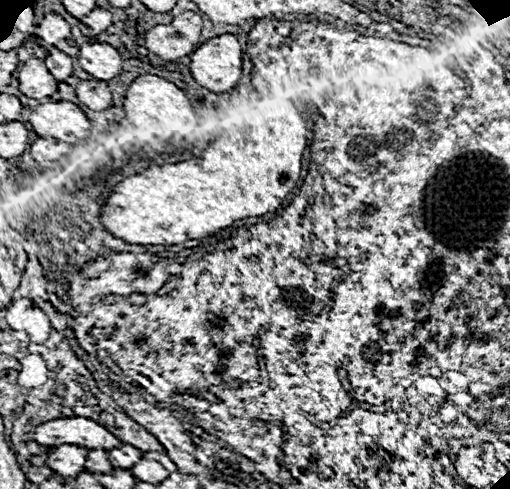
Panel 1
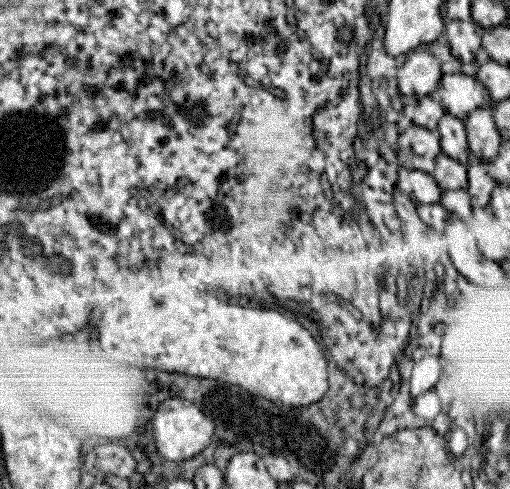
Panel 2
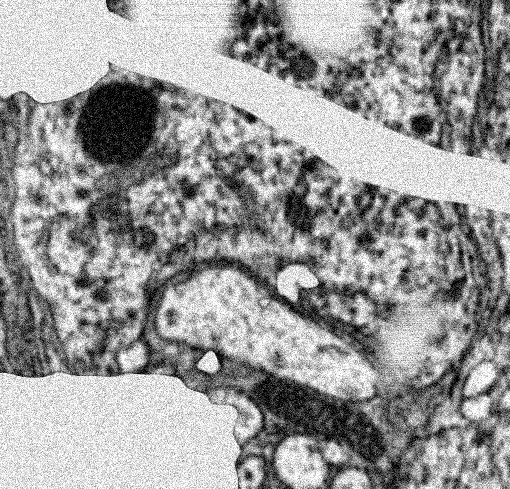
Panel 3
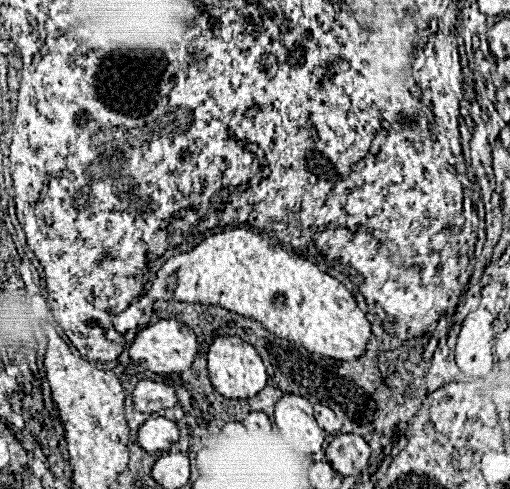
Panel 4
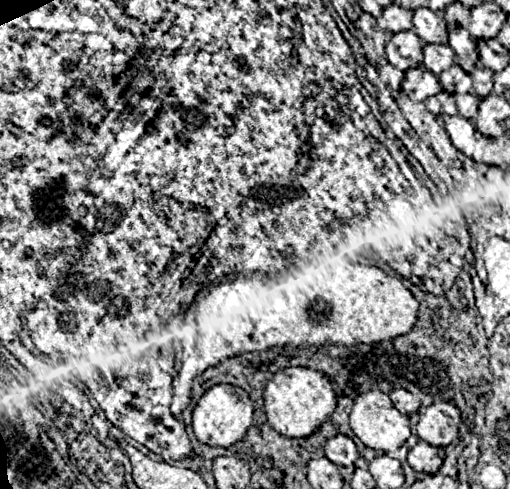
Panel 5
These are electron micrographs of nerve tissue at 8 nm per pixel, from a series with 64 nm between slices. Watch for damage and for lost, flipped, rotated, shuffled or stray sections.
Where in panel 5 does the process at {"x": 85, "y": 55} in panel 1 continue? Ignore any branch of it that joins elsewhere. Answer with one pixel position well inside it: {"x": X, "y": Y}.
{"x": 325, "y": 478}

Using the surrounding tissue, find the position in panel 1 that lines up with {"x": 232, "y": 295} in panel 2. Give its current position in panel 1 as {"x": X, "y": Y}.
{"x": 244, "y": 230}

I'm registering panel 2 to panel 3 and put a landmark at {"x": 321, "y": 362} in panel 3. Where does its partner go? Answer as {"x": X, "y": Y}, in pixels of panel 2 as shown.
{"x": 278, "y": 359}

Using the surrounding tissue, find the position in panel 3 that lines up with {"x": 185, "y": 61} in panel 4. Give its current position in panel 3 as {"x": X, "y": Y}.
{"x": 170, "y": 102}

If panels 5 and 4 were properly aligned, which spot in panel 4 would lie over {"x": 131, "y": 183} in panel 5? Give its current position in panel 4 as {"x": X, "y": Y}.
{"x": 217, "y": 93}

